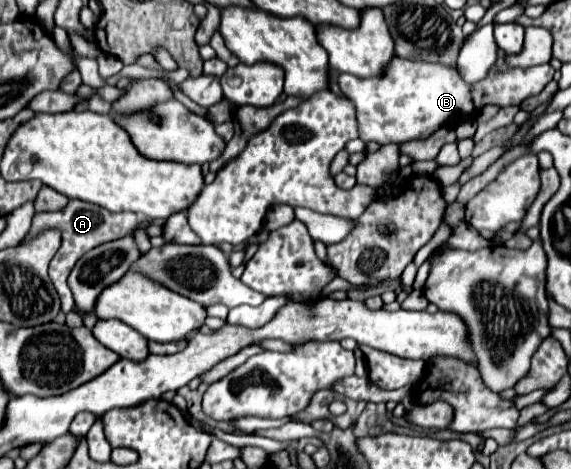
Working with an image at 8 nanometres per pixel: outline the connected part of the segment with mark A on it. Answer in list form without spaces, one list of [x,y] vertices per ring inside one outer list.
[[[69,199],[65,209],[59,209],[59,211],[53,211],[53,213],[37,213],[33,217],[33,227],[27,235],[27,239],[37,235],[41,229],[51,229],[51,227],[59,229],[61,237],[63,237],[59,251],[55,253],[55,257],[49,263],[49,277],[51,277],[57,293],[59,293],[63,313],[69,313],[75,307],[71,289],[67,287],[67,277],[69,277],[73,265],[77,263],[77,259],[81,255],[85,255],[89,249],[93,249],[95,245],[125,237],[127,233],[131,233],[135,229],[135,225],[137,225],[137,215],[135,213],[111,213],[111,211],[99,207],[99,205],[85,203],[85,201],[79,201],[79,199]]]

